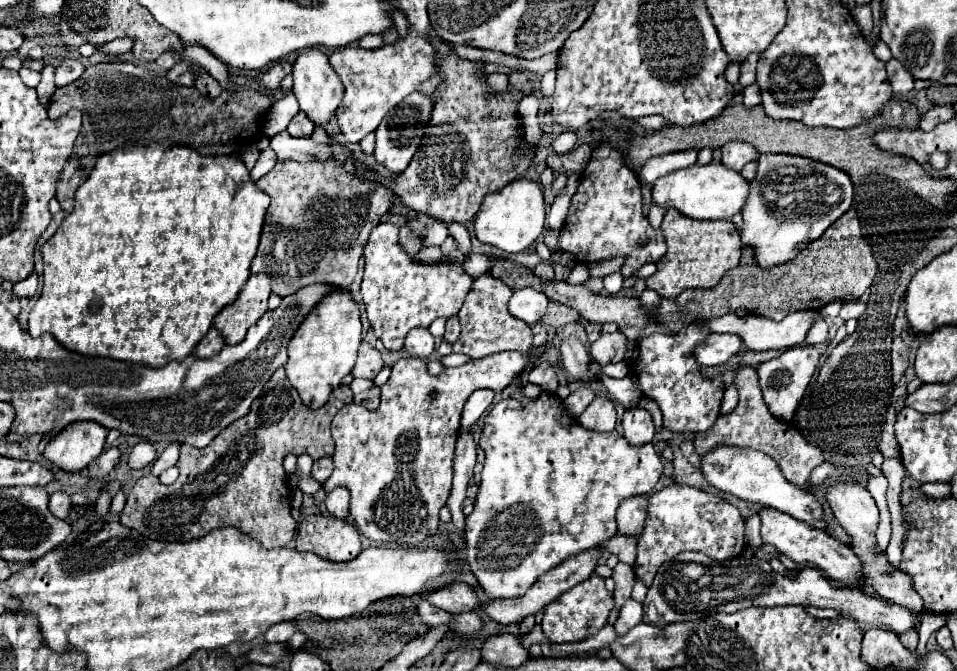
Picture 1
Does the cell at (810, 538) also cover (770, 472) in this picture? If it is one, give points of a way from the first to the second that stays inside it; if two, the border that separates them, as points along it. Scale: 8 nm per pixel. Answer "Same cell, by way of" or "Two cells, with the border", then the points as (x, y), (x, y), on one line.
Two cells, with the border (758, 507), (773, 507), (778, 511), (787, 513), (790, 517), (795, 517), (798, 521), (802, 521), (802, 523), (815, 526)

